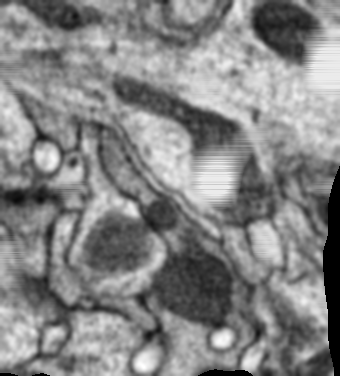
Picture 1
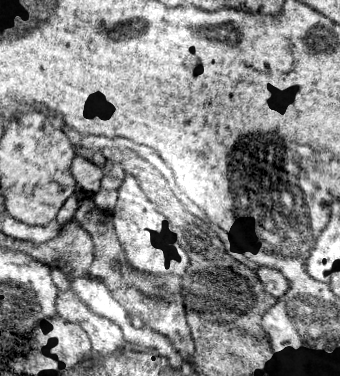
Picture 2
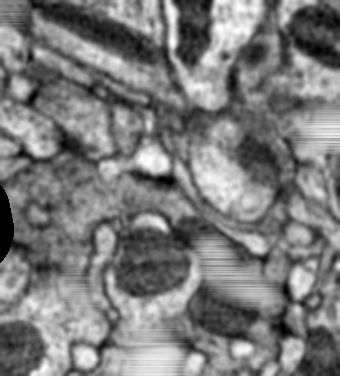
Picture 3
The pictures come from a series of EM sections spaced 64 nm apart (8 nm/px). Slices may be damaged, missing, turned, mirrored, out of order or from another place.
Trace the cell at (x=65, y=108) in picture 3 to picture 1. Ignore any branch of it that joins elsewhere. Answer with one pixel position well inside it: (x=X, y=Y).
(x=56, y=127)

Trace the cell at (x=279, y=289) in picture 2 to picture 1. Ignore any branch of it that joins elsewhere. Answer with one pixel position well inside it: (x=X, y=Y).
(x=238, y=249)

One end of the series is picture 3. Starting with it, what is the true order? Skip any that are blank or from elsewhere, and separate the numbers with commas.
3, 1, 2

